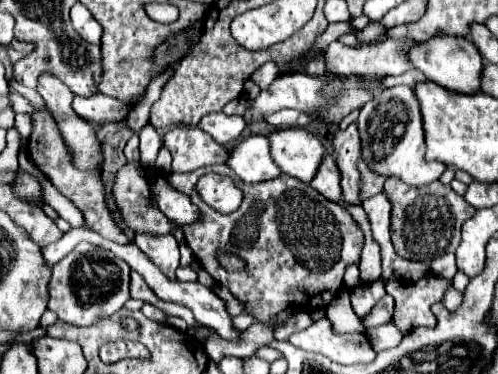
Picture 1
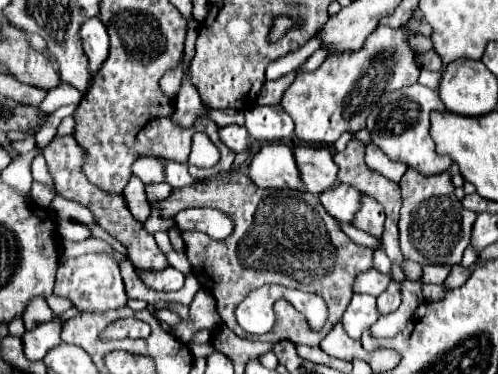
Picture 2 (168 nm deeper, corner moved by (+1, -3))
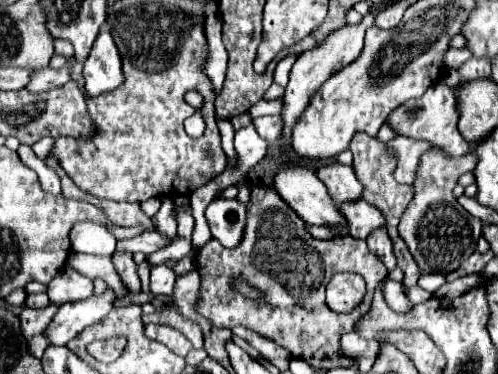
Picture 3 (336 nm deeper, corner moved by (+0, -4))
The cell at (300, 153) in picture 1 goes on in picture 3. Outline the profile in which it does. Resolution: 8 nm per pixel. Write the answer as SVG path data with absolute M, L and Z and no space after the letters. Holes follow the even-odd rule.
M333 162L329 166L323 166L317 170L319 180L327 186L329 196L339 206L343 202L351 202L361 198L361 184L355 178L355 172L351 166L345 166L341 162Z

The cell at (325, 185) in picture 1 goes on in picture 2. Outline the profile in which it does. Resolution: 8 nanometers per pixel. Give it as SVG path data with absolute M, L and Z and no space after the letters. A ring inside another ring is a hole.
M340 183L336 189L330 189L324 195L320 195L320 203L336 221L352 223L360 207L360 197L362 193L358 189Z

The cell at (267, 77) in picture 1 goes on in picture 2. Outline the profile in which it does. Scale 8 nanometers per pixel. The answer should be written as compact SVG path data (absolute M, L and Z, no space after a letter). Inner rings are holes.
M314 37L314 39L310 39L306 45L302 45L298 51L290 51L290 53L278 57L276 61L272 61L272 63L268 65L268 69L266 69L266 79L274 81L274 79L280 79L280 77L292 73L292 71L298 69L302 63L306 63L306 59L318 49L318 45L320 45L320 43L318 43L318 39Z

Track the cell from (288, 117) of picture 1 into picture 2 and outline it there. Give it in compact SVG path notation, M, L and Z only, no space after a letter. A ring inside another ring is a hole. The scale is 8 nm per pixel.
M254 105L244 111L246 129L258 141L286 141L294 137L294 125L286 125L286 111L280 105Z

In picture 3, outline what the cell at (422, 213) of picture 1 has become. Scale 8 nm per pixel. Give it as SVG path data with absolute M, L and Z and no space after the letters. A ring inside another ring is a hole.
M425 152L417 166L417 176L413 182L415 196L399 222L399 236L405 240L409 252L423 272L449 274L467 260L477 246L481 236L481 220L467 214L465 208L453 196L459 174L471 172L475 168L477 156L467 154L455 160L447 160L443 152Z

